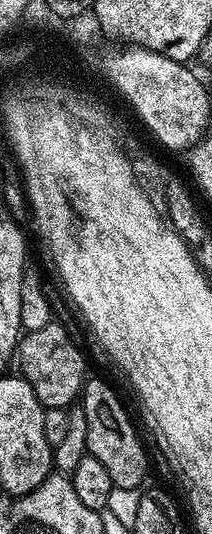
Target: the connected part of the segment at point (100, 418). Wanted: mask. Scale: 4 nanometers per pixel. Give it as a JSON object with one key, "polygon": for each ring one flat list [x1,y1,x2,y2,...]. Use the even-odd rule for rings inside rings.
{"polygon":[[91,376,83,384,80,394,80,407,84,411,84,419,88,419,88,453,100,459,102,466,108,470,108,479,116,488,142,489,142,480,146,477,146,449,118,398,118,393,106,381]]}

